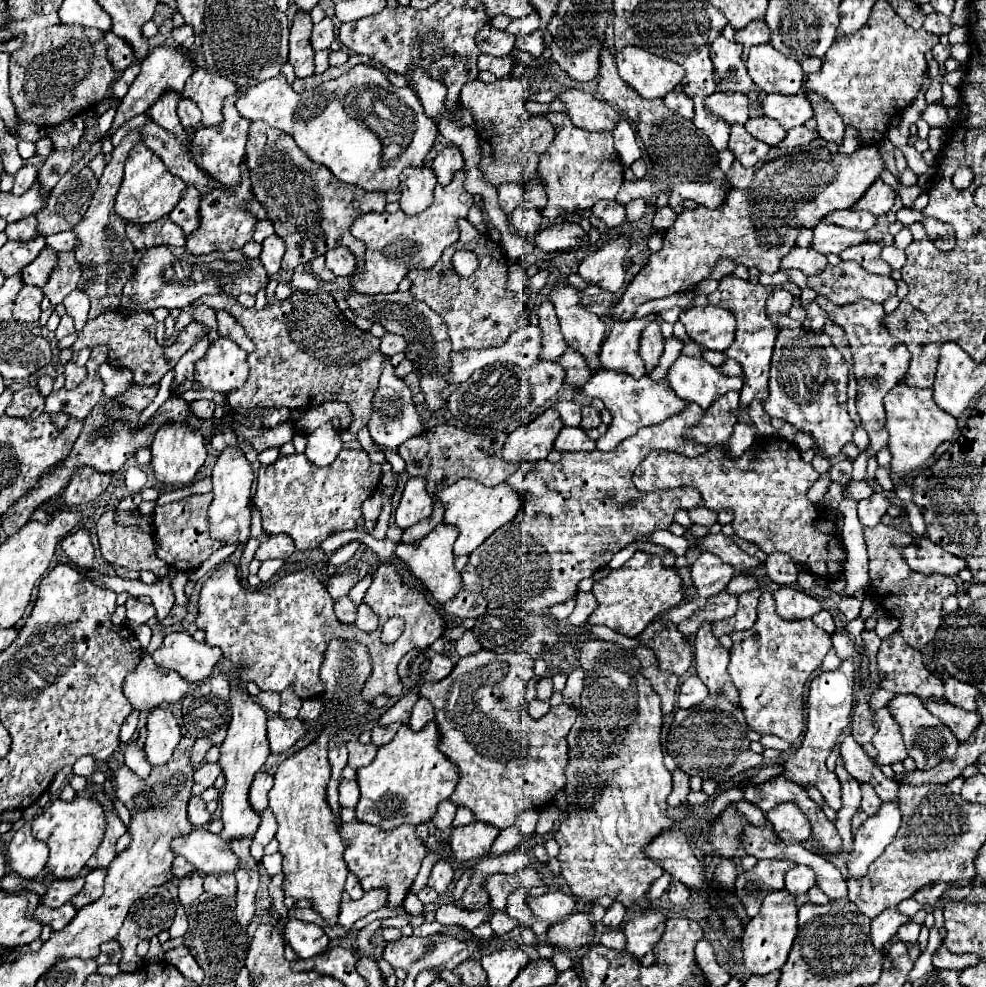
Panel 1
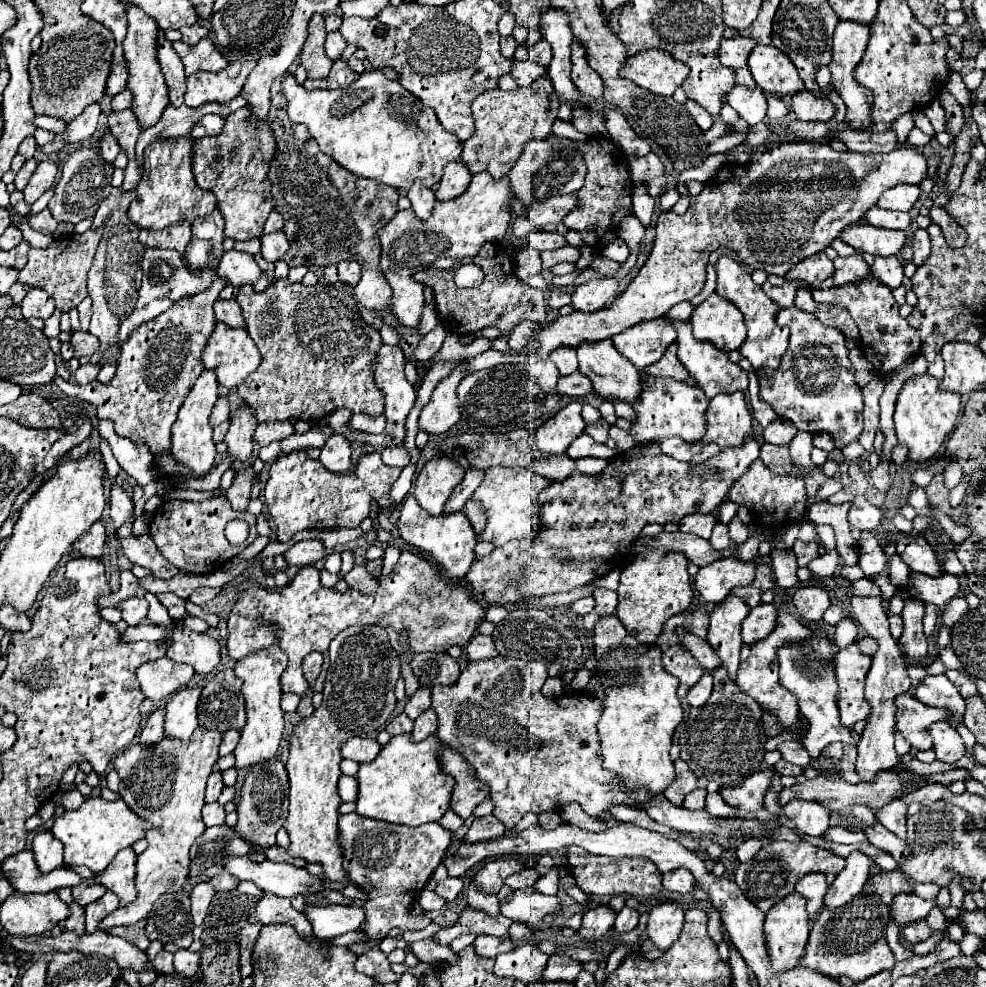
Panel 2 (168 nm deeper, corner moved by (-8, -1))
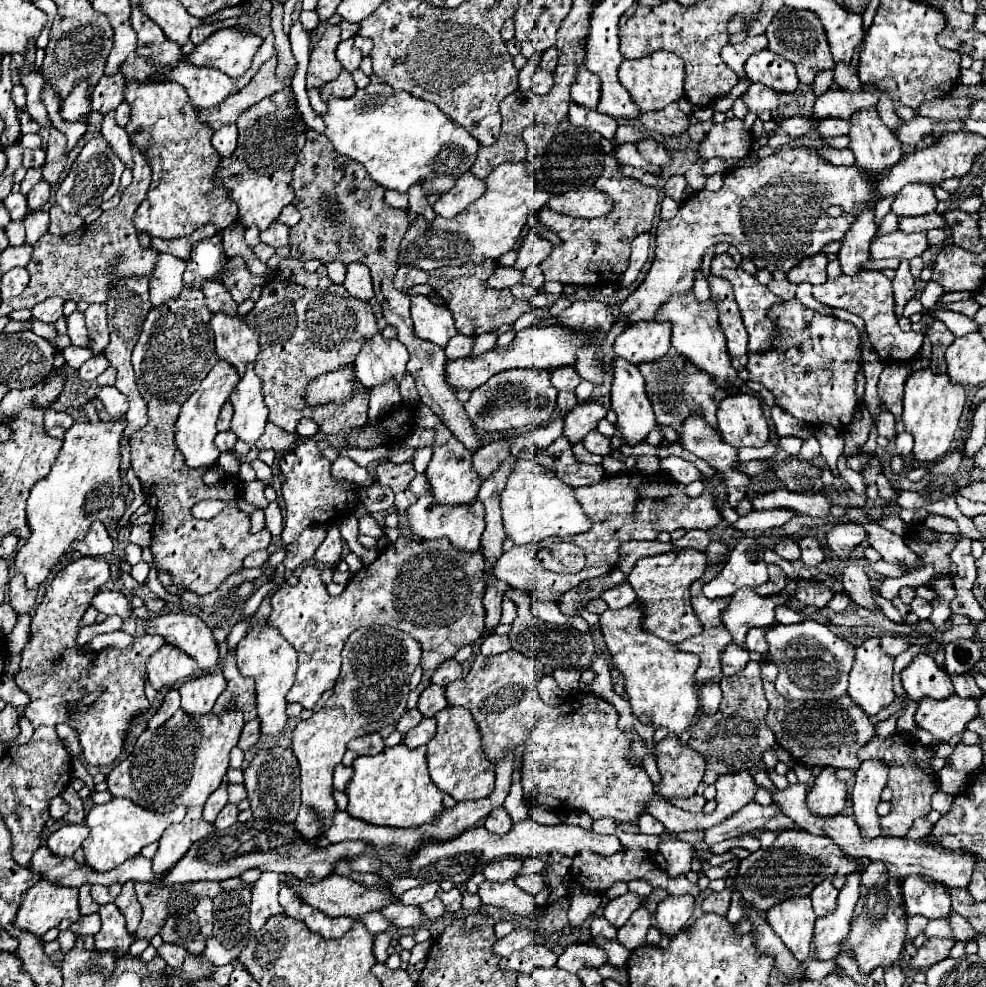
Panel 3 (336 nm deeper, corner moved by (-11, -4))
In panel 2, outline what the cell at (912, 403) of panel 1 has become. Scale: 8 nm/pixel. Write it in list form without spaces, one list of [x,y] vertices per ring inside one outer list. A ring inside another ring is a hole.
[[[929,374],[909,378],[907,384],[901,388],[895,406],[895,432],[899,444],[909,448],[909,460],[925,464],[927,460],[937,456],[947,434],[953,432],[955,428],[959,412],[961,412],[959,396],[953,392],[939,390],[939,380],[935,380]]]

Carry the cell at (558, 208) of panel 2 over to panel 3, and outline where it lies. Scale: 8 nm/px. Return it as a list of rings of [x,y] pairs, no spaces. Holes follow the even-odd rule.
[[[580,187],[572,189],[564,195],[554,195],[548,201],[548,207],[570,217],[604,217],[614,209],[614,201],[610,197],[594,187]]]

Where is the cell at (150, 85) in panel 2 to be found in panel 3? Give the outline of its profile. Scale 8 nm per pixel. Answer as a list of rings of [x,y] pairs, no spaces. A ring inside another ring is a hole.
[[[128,83],[124,99],[132,111],[126,133],[152,167],[152,183],[134,215],[134,227],[150,237],[176,239],[204,225],[216,225],[218,229],[232,225],[238,219],[238,207],[222,185],[214,185],[214,173],[220,165],[220,157],[210,143],[214,129],[198,121],[198,109],[190,105],[186,91],[178,83]]]

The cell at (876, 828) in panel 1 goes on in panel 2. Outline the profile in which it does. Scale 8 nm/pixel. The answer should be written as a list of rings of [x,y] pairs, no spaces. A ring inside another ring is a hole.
[[[861,850],[851,852],[845,862],[845,868],[835,876],[835,882],[829,886],[825,896],[825,906],[831,910],[851,902],[863,890],[869,870],[875,864],[873,856],[867,856]]]

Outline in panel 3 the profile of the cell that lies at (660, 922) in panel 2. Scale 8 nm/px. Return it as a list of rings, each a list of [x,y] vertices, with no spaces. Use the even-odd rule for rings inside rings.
[[[668,895],[656,907],[656,921],[658,929],[668,937],[676,935],[684,929],[694,913],[694,897],[692,895]]]

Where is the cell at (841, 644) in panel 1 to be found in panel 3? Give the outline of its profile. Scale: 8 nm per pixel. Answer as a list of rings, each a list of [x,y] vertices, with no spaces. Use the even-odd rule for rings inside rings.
[[[886,635],[886,637],[882,637],[880,645],[882,645],[884,653],[896,657],[896,655],[900,655],[902,651],[906,651],[910,647],[910,639],[902,637],[902,635]]]

